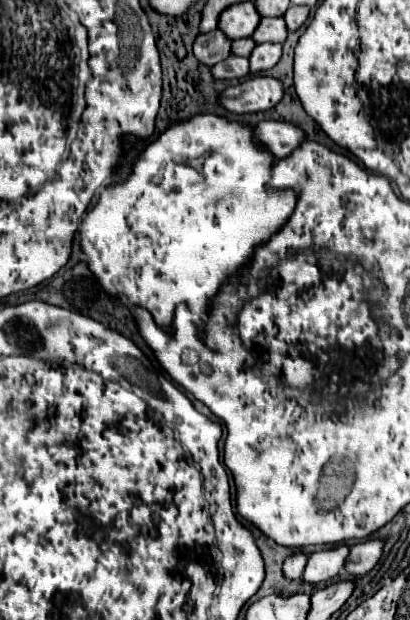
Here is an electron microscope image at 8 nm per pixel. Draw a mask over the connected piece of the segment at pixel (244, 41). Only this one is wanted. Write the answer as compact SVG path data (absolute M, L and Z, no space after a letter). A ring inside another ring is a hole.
M241 38L241 40L233 40L233 54L237 56L249 56L255 48L255 40L253 38Z

